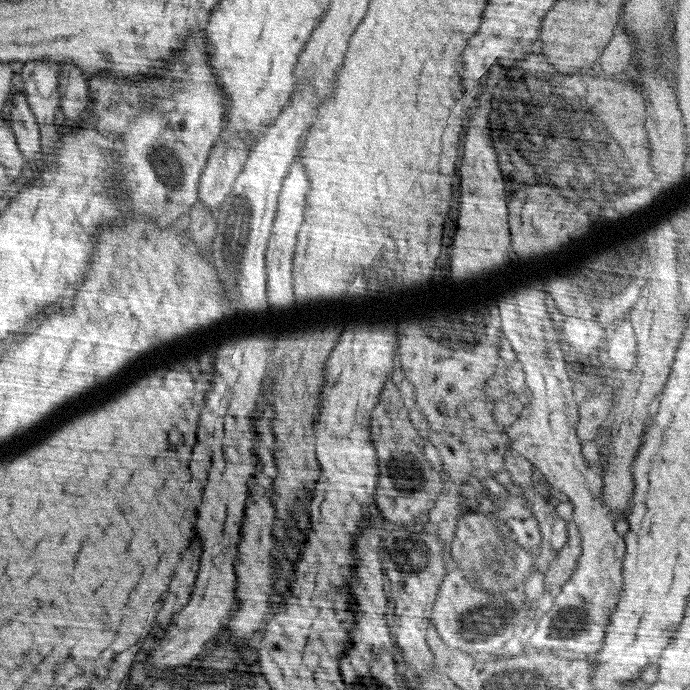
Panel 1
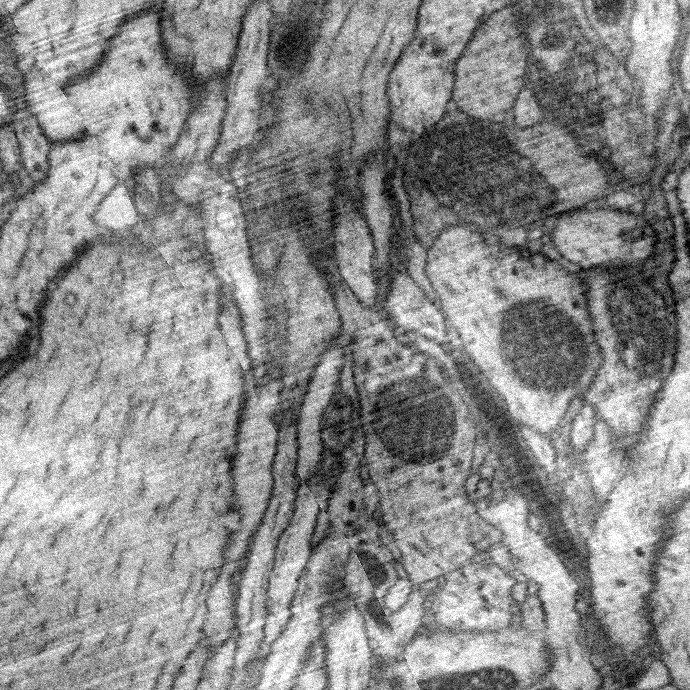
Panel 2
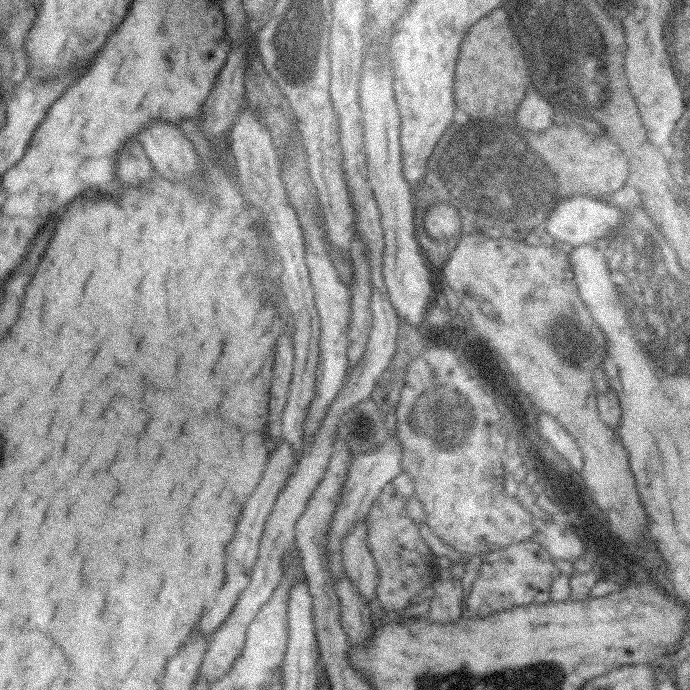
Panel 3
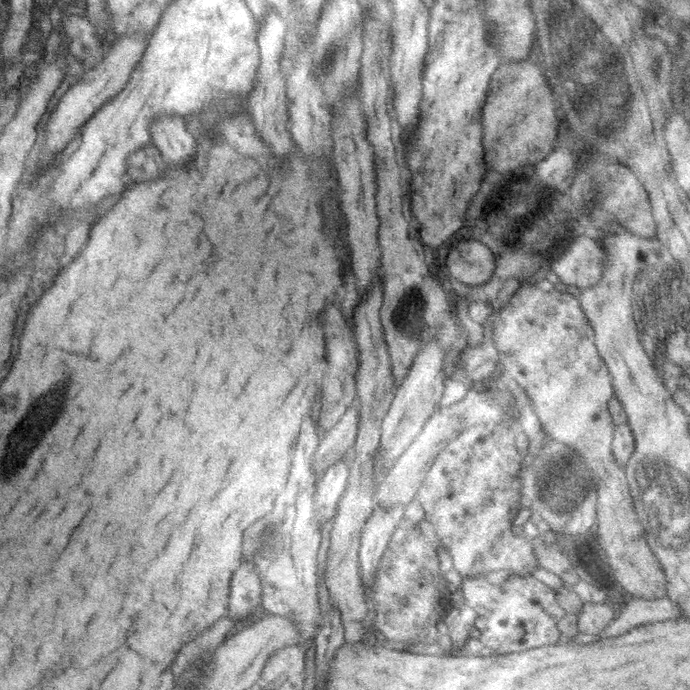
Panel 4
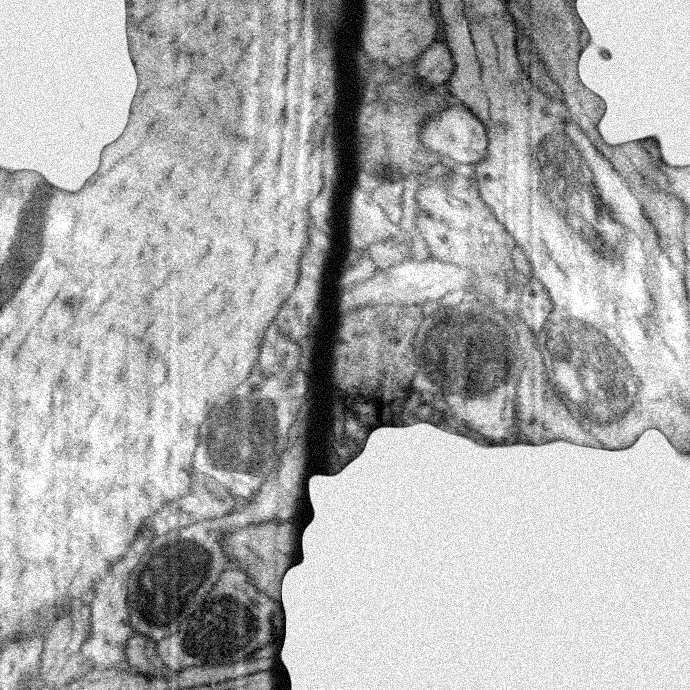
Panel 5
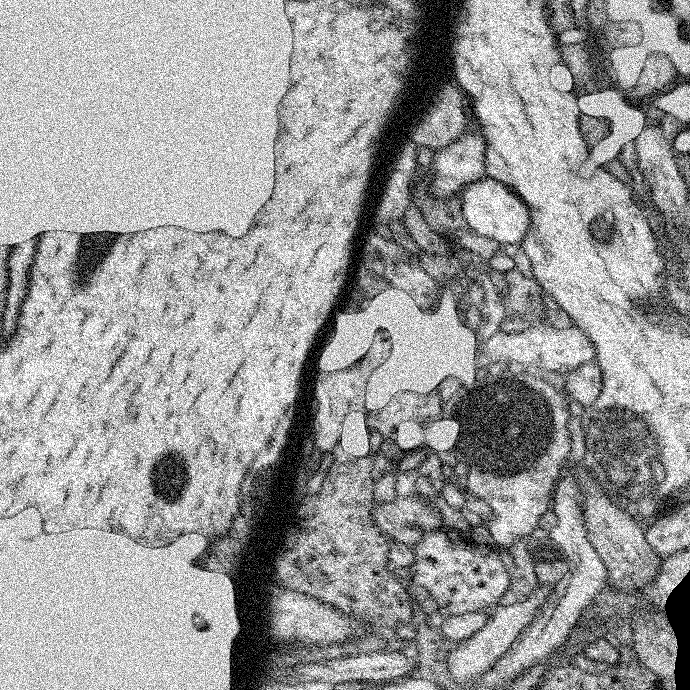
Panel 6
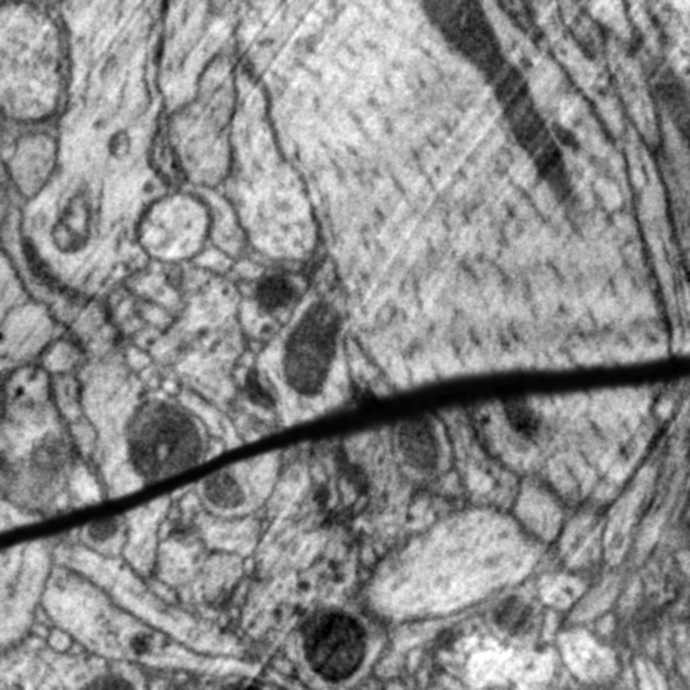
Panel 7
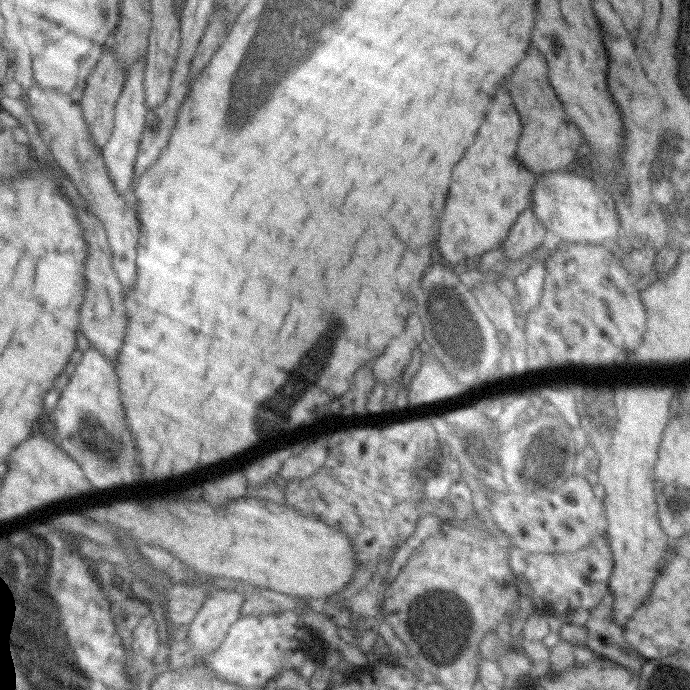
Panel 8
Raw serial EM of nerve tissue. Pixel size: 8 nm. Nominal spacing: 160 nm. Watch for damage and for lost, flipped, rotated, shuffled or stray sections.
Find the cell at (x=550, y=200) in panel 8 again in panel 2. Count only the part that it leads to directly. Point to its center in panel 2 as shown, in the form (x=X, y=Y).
(x=597, y=239)

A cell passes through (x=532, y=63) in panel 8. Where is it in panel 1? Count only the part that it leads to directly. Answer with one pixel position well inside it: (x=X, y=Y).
(x=576, y=30)

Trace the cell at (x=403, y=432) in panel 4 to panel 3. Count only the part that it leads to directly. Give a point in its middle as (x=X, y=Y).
(x=409, y=289)

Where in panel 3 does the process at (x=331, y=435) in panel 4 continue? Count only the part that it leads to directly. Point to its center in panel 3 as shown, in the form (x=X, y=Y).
(x=241, y=552)

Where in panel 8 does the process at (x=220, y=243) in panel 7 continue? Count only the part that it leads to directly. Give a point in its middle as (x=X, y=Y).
(x=528, y=233)

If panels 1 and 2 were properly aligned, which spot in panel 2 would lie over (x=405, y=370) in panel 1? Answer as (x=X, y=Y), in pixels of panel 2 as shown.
(x=366, y=485)

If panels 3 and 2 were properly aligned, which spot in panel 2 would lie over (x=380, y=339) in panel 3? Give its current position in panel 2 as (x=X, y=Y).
(x=359, y=339)

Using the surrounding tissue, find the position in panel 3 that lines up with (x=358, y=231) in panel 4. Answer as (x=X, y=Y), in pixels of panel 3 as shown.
(x=330, y=198)

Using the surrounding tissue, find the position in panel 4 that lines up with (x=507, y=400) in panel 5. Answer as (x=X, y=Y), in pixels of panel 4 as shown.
(x=590, y=527)

